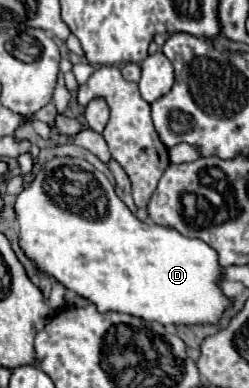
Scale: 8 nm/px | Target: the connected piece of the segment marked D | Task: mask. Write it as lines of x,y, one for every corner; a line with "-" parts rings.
52,158
50,162
46,162
44,166
36,166
34,168
34,182
26,184
24,190
18,194
16,200
16,218
20,224
20,246
26,252
28,258
34,260
34,264
44,272
54,276
58,282
62,282
68,290
88,298
92,304
96,304
96,308
100,312
124,312
142,320
150,320
150,322
160,322
162,326
194,326
194,324
218,324
224,310
228,310
232,306
232,300
228,296
224,296
222,288
220,288
220,280
224,278
222,266
218,264
218,254
200,238
186,238
182,236
178,230
174,228
166,228
166,226
158,226
158,224
146,224
142,220
138,220
128,208
126,204
116,196
114,186
110,184
110,180
98,172
92,164
88,164
86,160
80,158

